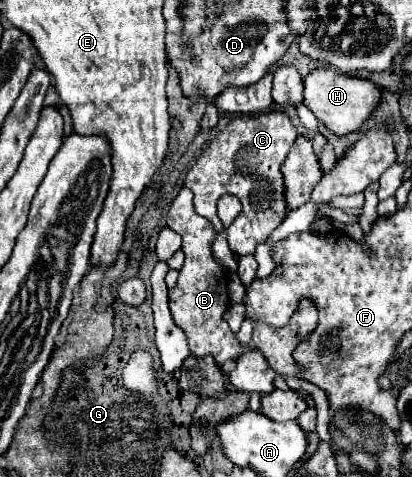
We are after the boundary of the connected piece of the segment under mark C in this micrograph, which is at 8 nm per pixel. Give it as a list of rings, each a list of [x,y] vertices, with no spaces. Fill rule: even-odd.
[[[272,110],[272,112],[262,112],[258,116],[244,116],[244,118],[234,118],[212,142],[208,148],[202,150],[200,158],[196,160],[196,164],[188,170],[184,186],[190,188],[194,192],[194,208],[200,216],[206,216],[212,226],[216,228],[216,232],[226,234],[228,244],[232,248],[232,252],[236,252],[238,256],[244,254],[254,254],[256,244],[260,244],[266,236],[270,236],[270,232],[274,228],[280,226],[280,222],[286,216],[286,204],[282,200],[282,174],[280,174],[280,166],[286,160],[292,144],[296,140],[296,130],[292,126],[292,122],[288,120],[288,116],[280,110]],[[222,194],[232,194],[242,202],[242,212],[238,214],[238,218],[226,228],[222,224],[222,220],[216,214],[216,202]]]

